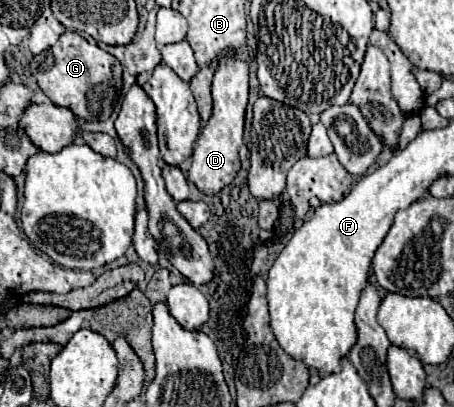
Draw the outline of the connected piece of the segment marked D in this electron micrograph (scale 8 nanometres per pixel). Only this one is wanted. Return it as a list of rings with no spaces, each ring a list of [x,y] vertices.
[[[234,54],[224,56],[218,62],[218,70],[214,74],[211,94],[213,99],[212,116],[196,138],[192,166],[186,174],[188,182],[192,182],[204,194],[220,192],[224,186],[228,186],[236,178],[236,174],[240,170],[238,150],[242,146],[244,110],[248,104],[248,64]]]

